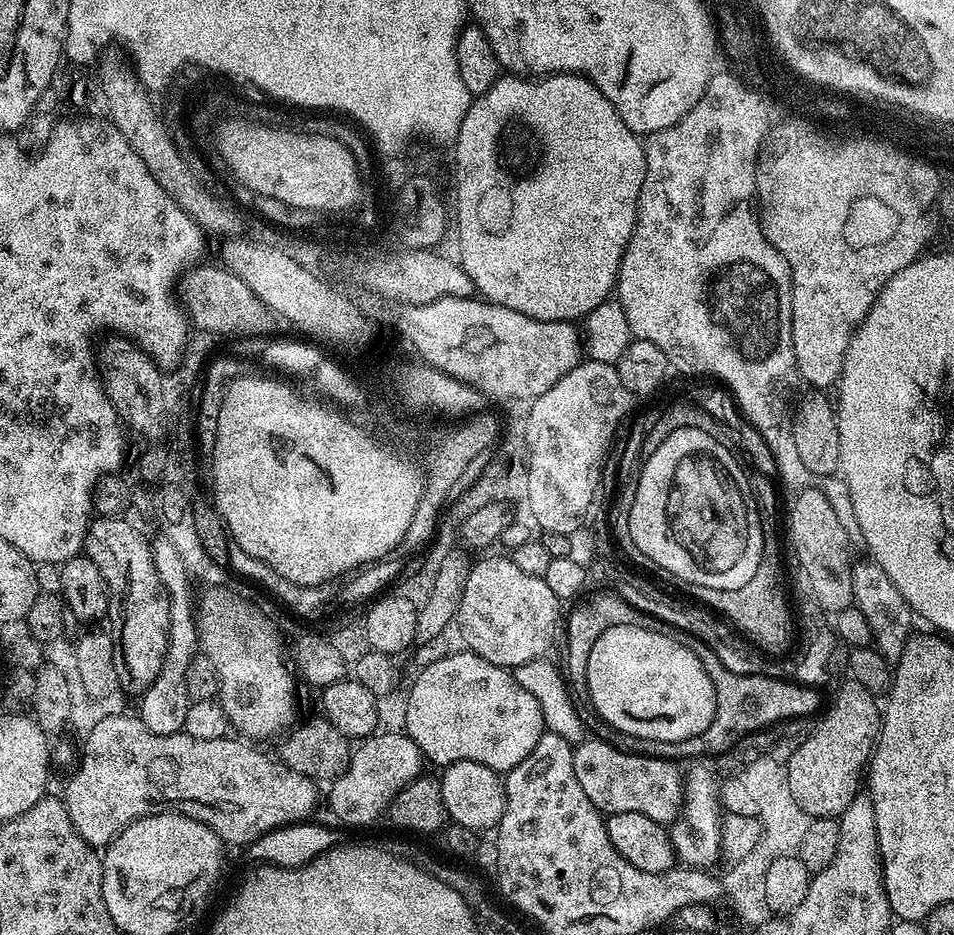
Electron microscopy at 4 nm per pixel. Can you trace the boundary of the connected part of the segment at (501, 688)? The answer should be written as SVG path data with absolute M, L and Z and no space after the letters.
M452 650L446 658L438 658L438 662L420 668L417 673L416 681L408 692L408 701L404 704L402 728L418 746L429 765L447 766L465 760L478 762L490 770L506 774L518 766L518 762L522 762L530 750L534 750L538 738L546 731L544 715L534 694L526 694L509 669L494 666L494 662L486 662L486 658L478 654Z

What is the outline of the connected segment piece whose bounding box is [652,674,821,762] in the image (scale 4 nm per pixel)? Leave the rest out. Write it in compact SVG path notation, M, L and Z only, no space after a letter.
M772 674L772 684L728 684L728 680L720 680L720 676L710 676L710 682L714 686L716 699L716 709L710 726L706 726L702 734L698 734L693 740L684 741L683 744L652 740L654 758L691 762L699 756L720 756L752 732L762 731L784 720L811 717L812 712L821 711L820 692L815 687L805 686L803 690L798 690L798 682L786 686L786 678L776 674Z

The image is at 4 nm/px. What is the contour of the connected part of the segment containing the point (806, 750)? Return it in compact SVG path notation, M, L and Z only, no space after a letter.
M848 678L846 682L836 692L836 697L832 700L832 705L815 721L812 733L793 752L793 756L788 762L790 794L793 795L794 802L805 812L808 817L817 816L839 817L850 802L862 791L862 781L866 776L866 769L872 759L874 745L878 739L880 725L882 723L882 708L877 697L862 686L862 682Z

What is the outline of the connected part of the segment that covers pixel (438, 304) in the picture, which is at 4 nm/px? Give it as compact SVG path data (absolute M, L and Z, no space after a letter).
M447 296L414 308L400 308L400 328L404 328L403 339L412 343L416 351L413 353L419 359L446 375L484 391L493 401L531 402L546 394L546 390L550 390L558 378L565 376L582 360L582 336L573 321L535 320L526 314L518 314L518 310L489 304L483 298L472 296Z

